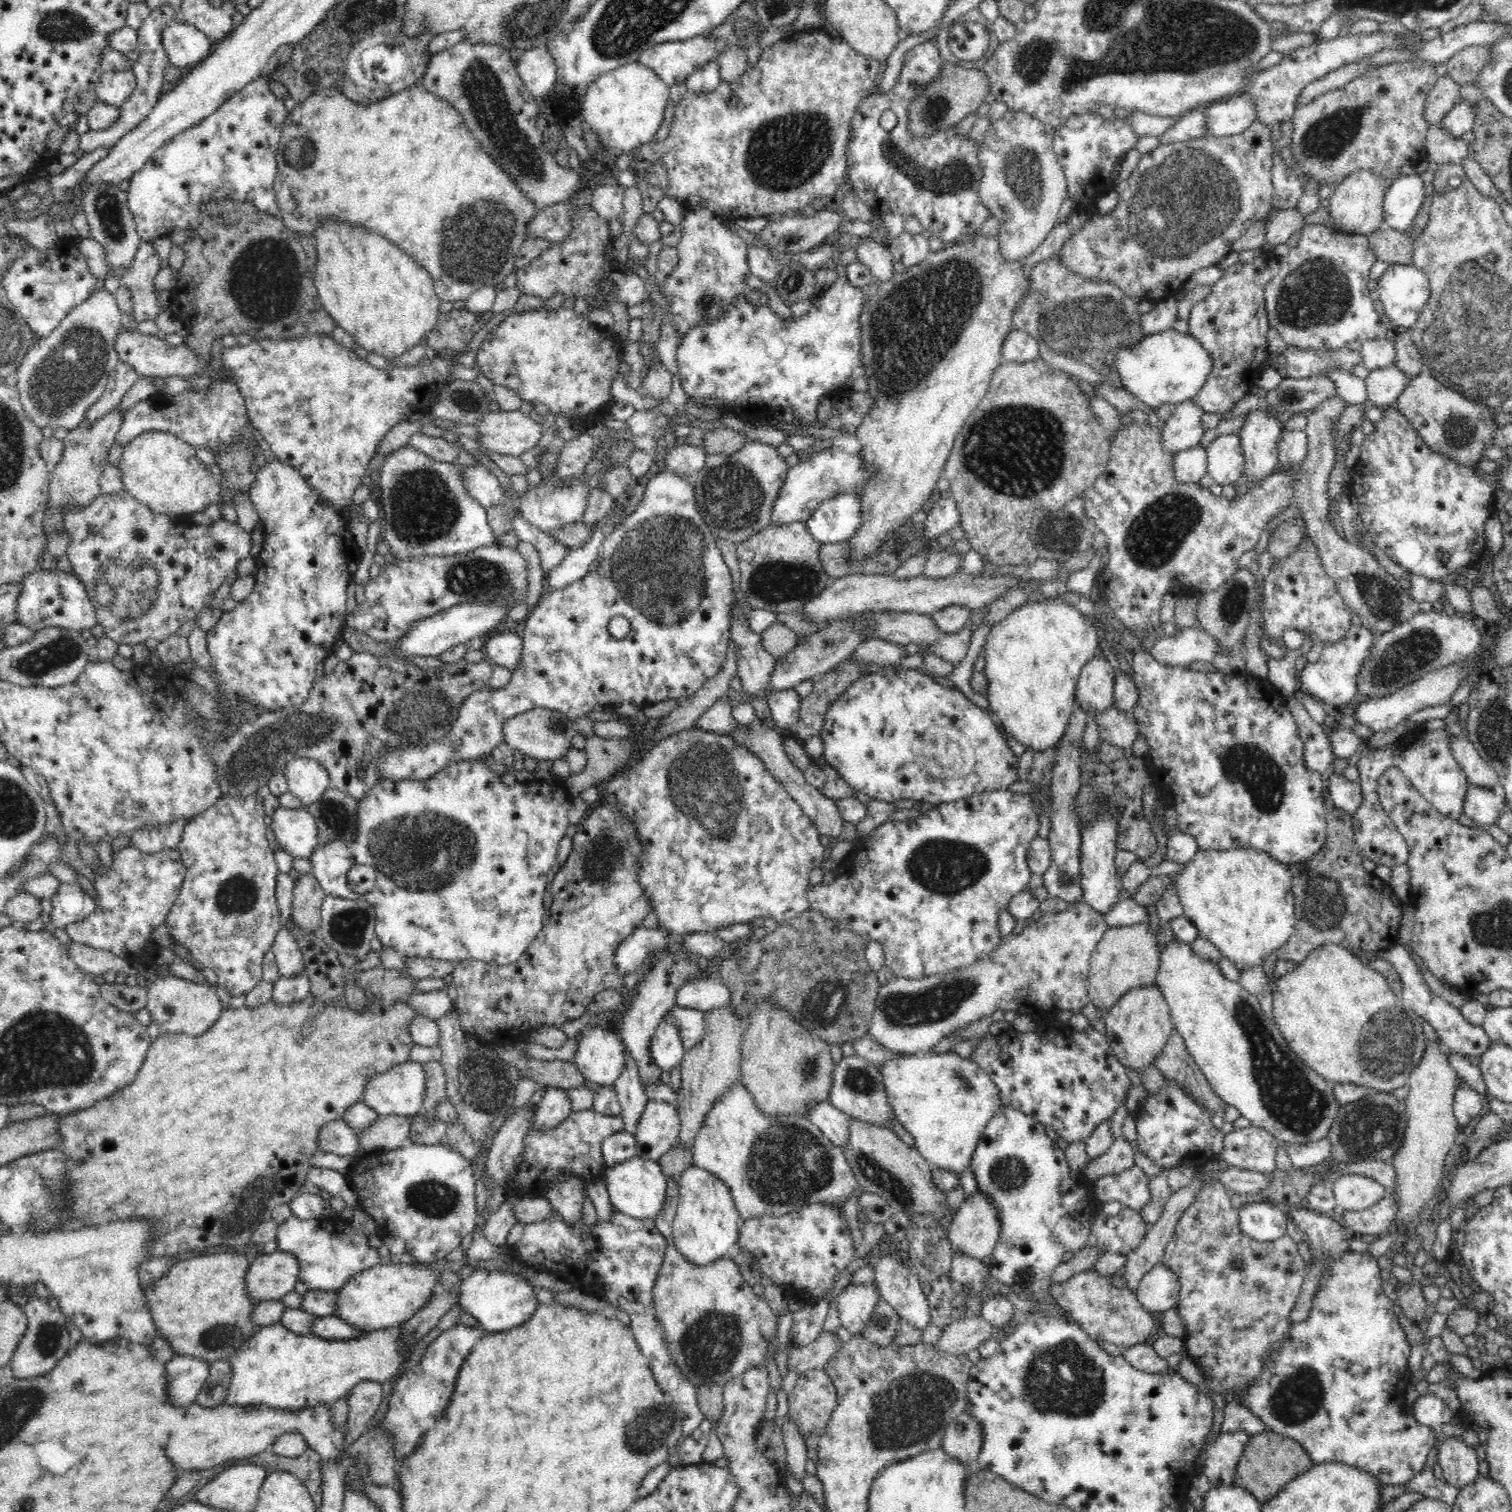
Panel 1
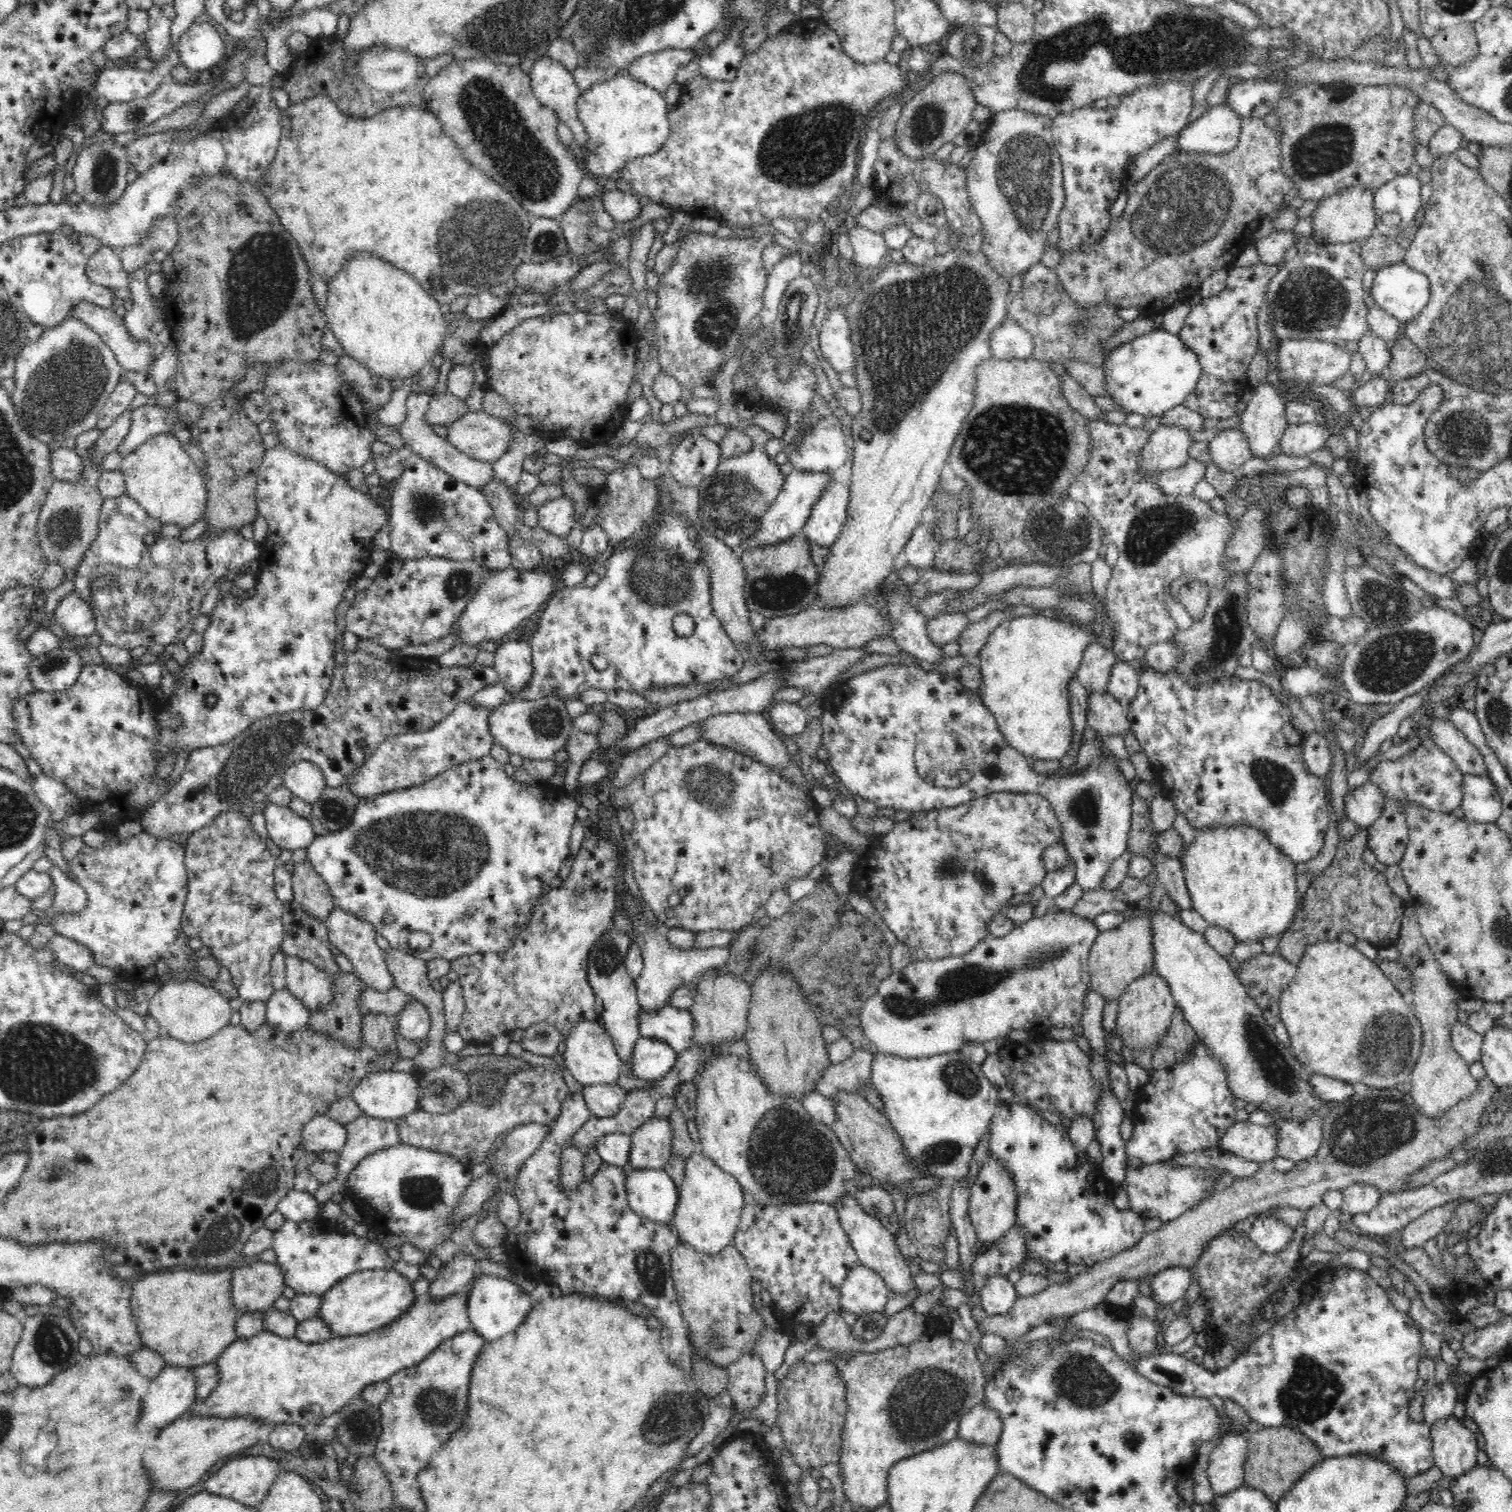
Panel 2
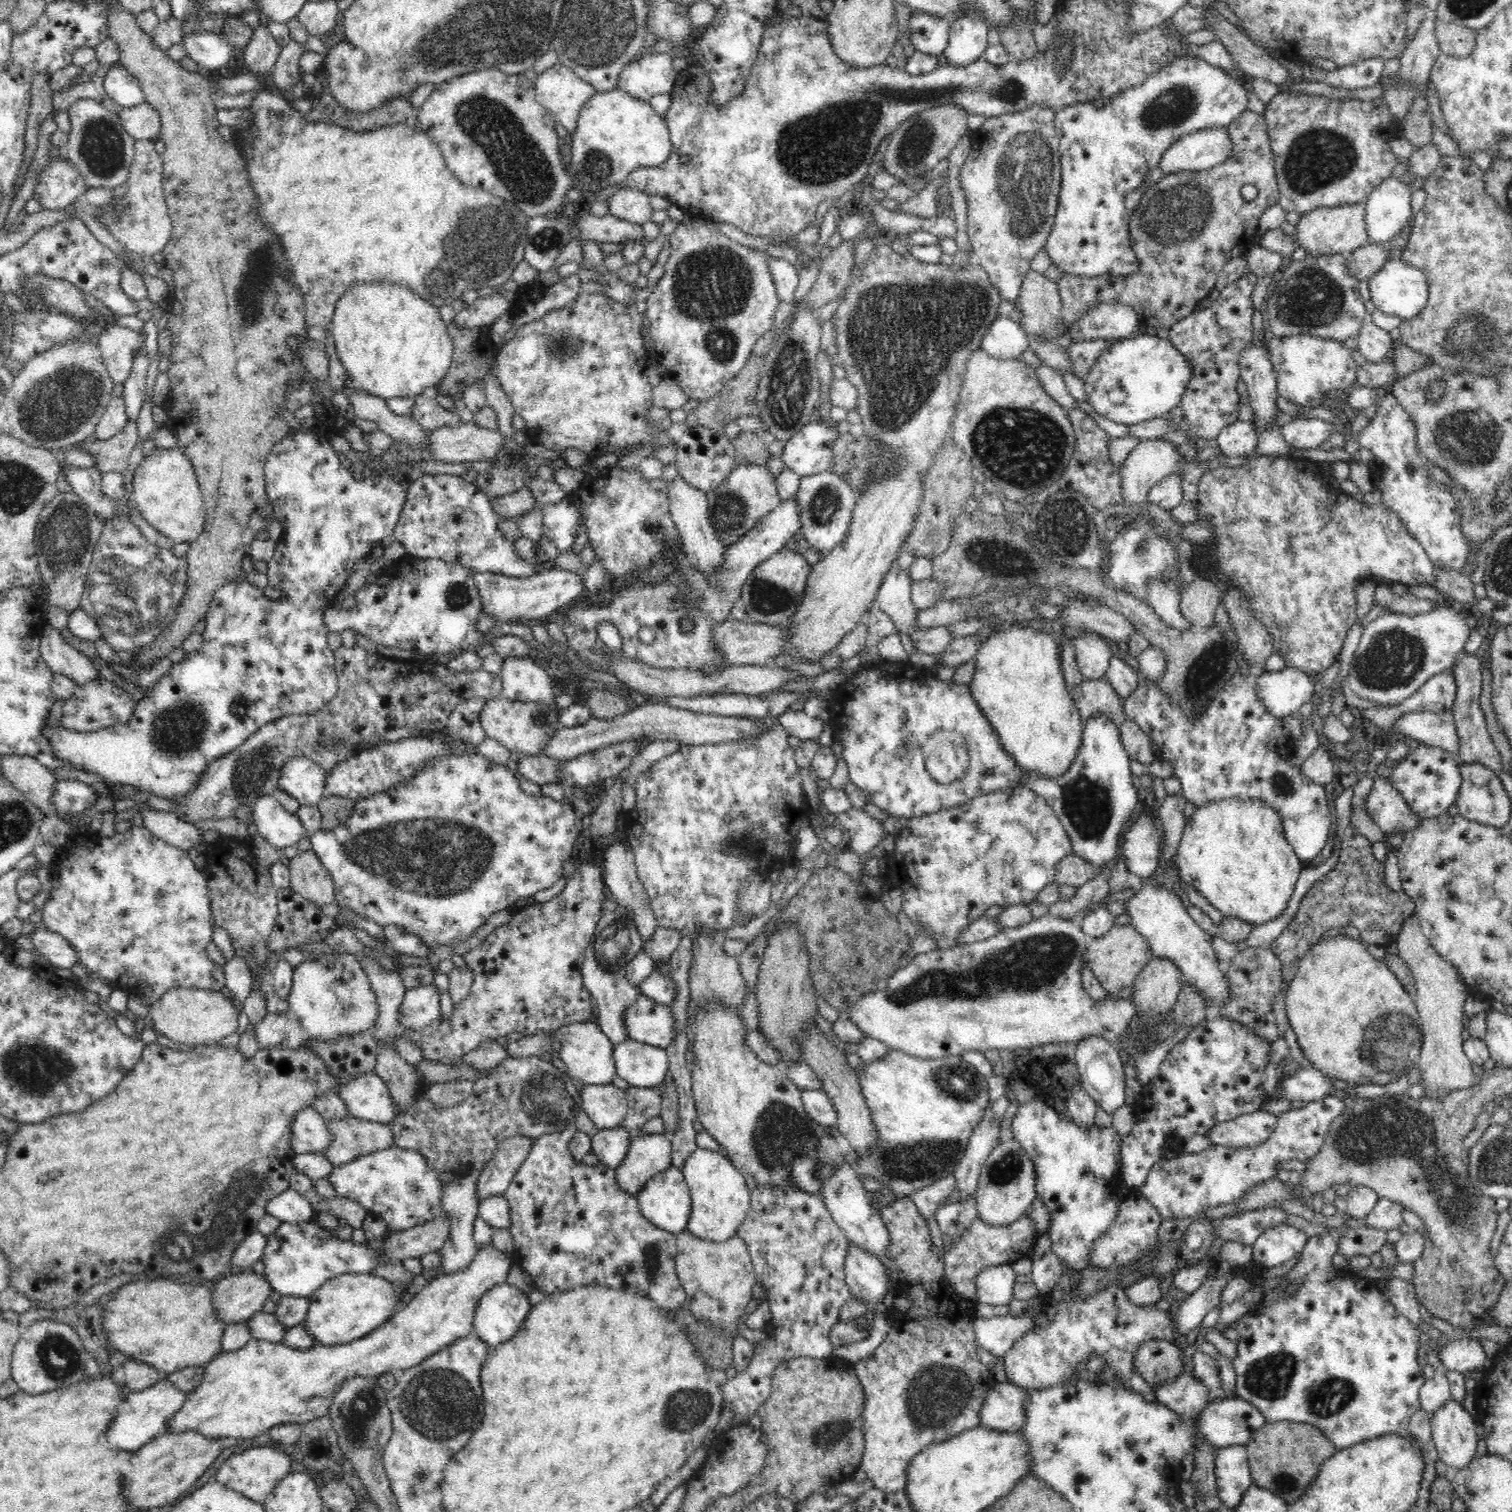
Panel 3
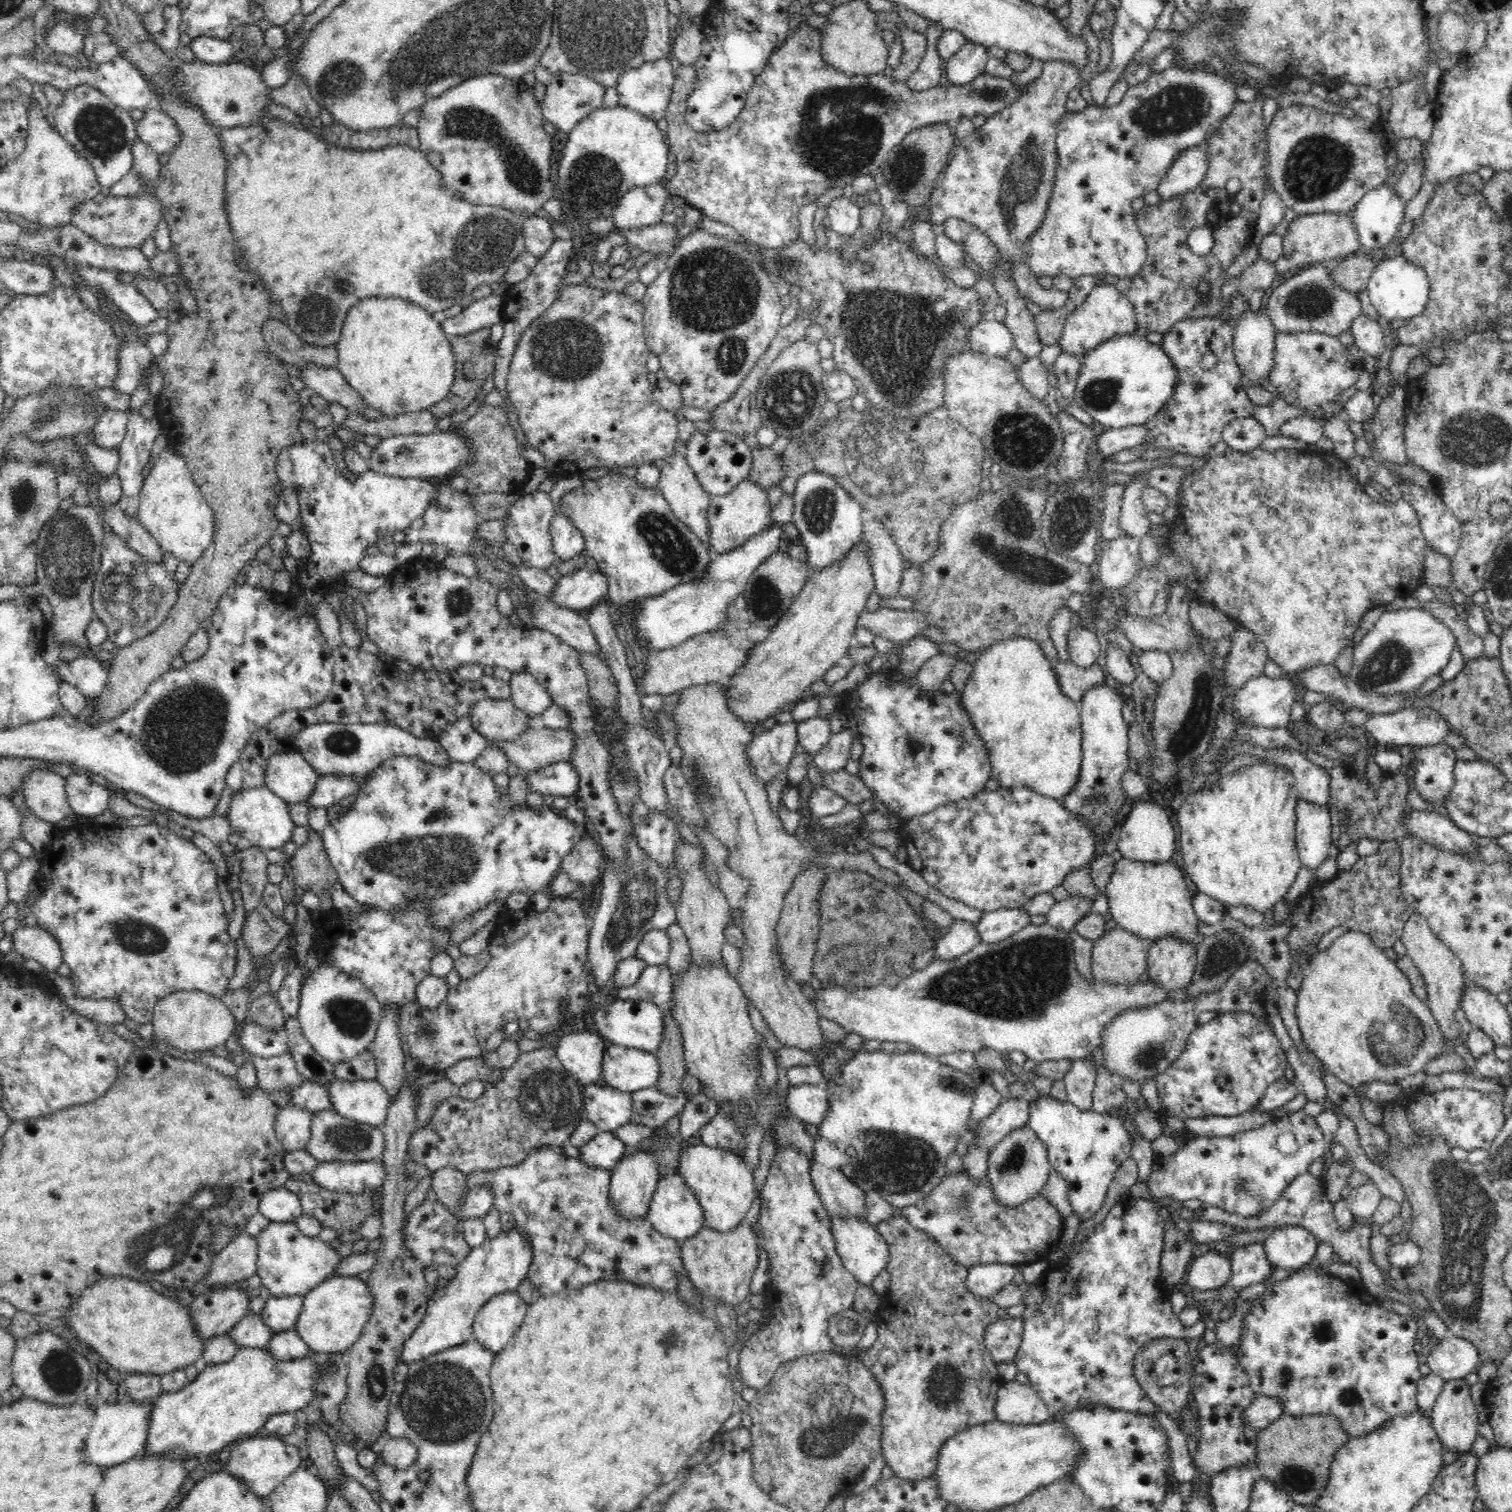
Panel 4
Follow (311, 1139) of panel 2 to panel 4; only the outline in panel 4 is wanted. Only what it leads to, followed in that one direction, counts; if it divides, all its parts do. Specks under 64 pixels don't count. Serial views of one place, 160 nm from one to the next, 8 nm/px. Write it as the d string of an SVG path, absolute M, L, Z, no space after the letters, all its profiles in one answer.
M292 1103L281 1108L276 1116L276 1135L287 1152L305 1150L312 1136L312 1116L309 1110Z

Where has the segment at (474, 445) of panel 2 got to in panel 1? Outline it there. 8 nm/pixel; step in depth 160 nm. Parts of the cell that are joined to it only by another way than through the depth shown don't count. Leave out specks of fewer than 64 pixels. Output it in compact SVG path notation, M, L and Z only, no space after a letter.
M521 409L515 411L490 411L480 422L477 430L481 439L477 441L480 446L486 447L488 451L510 456L520 456L531 448L541 445L540 439L544 432L543 425L530 419Z

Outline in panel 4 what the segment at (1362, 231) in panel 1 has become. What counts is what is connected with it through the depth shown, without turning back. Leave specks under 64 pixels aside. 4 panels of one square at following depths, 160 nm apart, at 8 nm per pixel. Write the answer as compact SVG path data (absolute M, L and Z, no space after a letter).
M1324 212L1312 215L1300 215L1290 223L1289 230L1283 236L1284 255L1276 262L1276 273L1282 274L1294 267L1306 268L1316 263L1330 263L1334 259L1341 260L1350 255L1361 251L1361 243L1358 232L1354 227L1354 222L1351 214L1336 214L1334 212Z

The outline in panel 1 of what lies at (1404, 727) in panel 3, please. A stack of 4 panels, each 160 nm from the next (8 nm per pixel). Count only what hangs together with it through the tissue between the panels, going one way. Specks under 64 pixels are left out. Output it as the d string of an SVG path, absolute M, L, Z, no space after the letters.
M1467 736L1451 738L1453 756L1467 774L1469 784L1480 788L1493 789L1499 783L1499 778L1494 769L1482 758L1474 745L1468 741Z

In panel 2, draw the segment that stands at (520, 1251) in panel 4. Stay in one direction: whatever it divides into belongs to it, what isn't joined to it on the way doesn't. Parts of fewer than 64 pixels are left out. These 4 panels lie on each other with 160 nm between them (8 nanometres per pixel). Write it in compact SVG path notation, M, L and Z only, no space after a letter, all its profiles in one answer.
M472 1282L469 1283L469 1286L463 1292L457 1293L455 1296L442 1298L442 1300L415 1301L414 1304L412 1304L412 1306L410 1306L400 1318L394 1320L394 1322L387 1324L384 1328L379 1328L378 1330L370 1331L363 1335L345 1337L332 1336L328 1338L328 1340L324 1340L324 1342L304 1343L298 1340L295 1336L286 1338L264 1329L262 1332L248 1338L238 1337L231 1345L228 1345L228 1348L224 1349L224 1352L222 1352L215 1361L216 1367L218 1367L218 1384L216 1384L216 1390L214 1390L206 1400L196 1400L188 1412L200 1416L218 1418L250 1417L252 1419L258 1419L261 1424L296 1424L302 1427L307 1434L310 1434L310 1432L314 1431L321 1423L325 1422L326 1418L332 1419L343 1406L346 1406L350 1402L350 1400L361 1396L361 1392L369 1384L377 1383L385 1379L387 1380L390 1376L396 1374L403 1368L416 1366L422 1359L425 1359L432 1350L438 1347L443 1340L452 1338L456 1333L467 1331L468 1328L472 1327L467 1307L470 1286L472 1286Z

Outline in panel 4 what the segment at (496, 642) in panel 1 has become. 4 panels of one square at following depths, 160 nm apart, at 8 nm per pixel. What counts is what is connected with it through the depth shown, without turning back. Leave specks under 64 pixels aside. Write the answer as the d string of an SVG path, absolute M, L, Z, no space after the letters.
M528 672L512 673L510 680L510 700L517 708L526 712L535 721L553 704L552 698L546 688L539 681L530 676Z

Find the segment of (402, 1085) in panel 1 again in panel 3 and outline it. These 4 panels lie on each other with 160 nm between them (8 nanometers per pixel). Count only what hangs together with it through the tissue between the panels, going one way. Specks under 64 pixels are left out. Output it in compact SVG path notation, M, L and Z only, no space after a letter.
M376 1072L356 1075L338 1088L338 1095L357 1119L388 1125L396 1116L388 1083Z

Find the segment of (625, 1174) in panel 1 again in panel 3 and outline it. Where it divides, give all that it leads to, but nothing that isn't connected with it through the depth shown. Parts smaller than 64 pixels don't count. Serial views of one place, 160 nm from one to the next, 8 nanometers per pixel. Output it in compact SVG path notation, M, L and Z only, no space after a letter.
M668 1168L656 1174L637 1194L637 1201L642 1215L657 1228L672 1232L675 1235L688 1228L688 1220L692 1214L690 1189L686 1185L683 1169Z

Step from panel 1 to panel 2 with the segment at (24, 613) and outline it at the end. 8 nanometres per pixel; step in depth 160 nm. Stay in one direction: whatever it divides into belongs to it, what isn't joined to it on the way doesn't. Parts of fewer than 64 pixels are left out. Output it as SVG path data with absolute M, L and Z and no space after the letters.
M74 590L58 602L53 614L68 637L91 636L95 630L95 616L88 602Z

